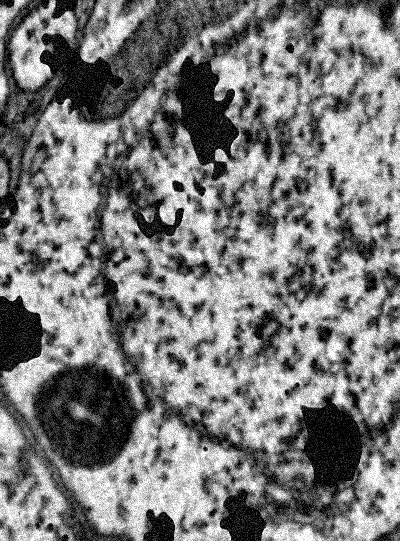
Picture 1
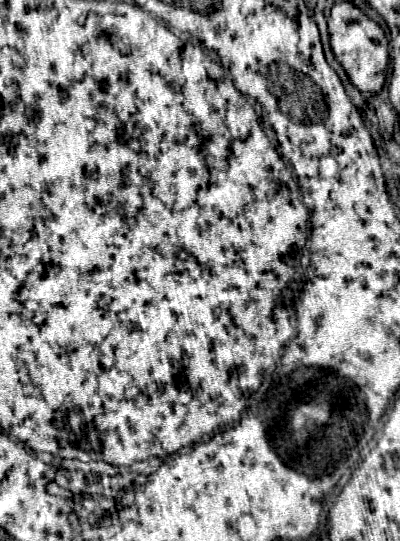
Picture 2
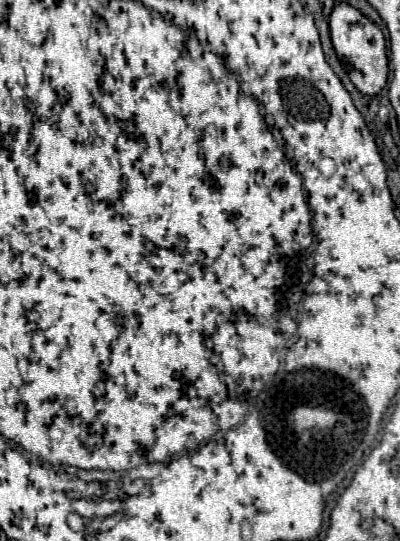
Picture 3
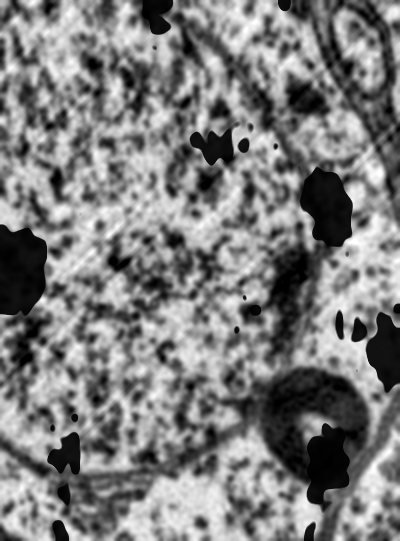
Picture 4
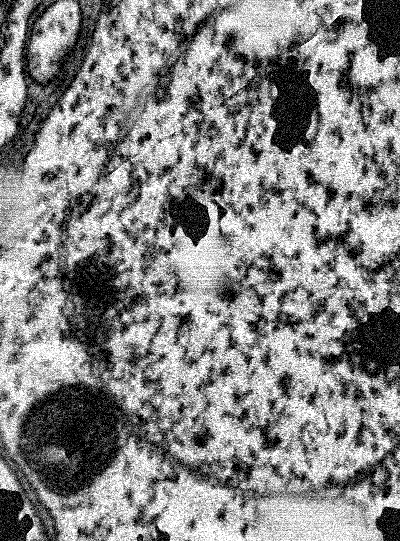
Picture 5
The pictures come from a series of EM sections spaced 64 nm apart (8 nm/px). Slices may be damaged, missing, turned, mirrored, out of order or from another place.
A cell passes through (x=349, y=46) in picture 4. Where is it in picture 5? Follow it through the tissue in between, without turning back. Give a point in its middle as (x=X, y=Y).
(x=56, y=31)

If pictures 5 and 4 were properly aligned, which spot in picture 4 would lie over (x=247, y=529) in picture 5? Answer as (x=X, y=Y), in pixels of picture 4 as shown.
(x=137, y=518)

